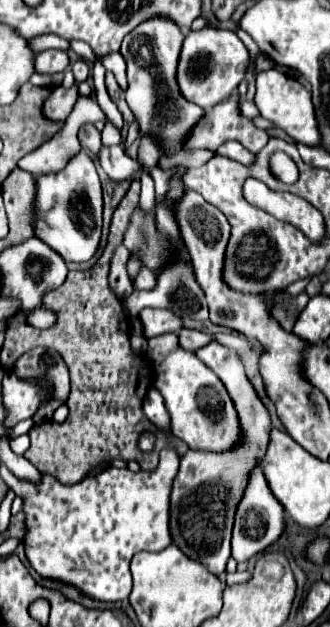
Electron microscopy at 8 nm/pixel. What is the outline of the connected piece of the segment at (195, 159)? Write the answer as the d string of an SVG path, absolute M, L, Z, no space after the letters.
M184 148L181 153L174 157L162 156L159 161L161 168L167 170L176 165L183 165L187 168L199 167L208 162L214 154L209 150Z

